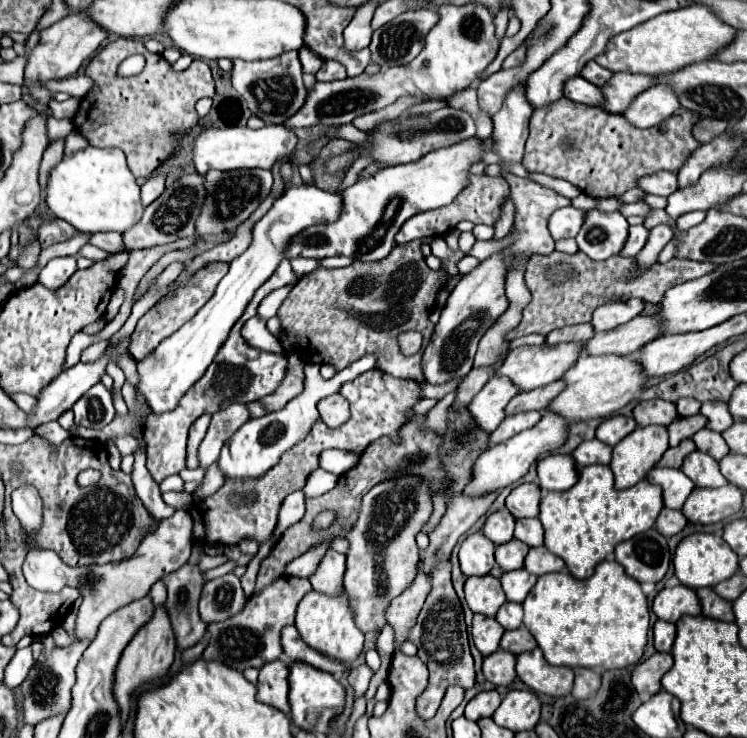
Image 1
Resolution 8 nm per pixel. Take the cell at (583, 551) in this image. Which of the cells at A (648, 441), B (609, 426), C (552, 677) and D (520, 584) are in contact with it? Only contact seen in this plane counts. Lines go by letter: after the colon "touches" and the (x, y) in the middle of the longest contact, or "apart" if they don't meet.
A: touches (626, 487)
B: apart
C: apart
D: apart

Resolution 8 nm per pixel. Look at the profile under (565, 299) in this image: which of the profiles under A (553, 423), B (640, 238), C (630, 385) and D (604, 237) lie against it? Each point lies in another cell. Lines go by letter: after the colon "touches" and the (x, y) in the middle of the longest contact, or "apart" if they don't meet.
A: apart
B: touches (626, 256)
C: apart
D: touches (594, 259)

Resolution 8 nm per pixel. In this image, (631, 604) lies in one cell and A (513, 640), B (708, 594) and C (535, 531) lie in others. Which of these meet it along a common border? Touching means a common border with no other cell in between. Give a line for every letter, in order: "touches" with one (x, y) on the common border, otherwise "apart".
A: touches (531, 634)
B: apart
C: apart

